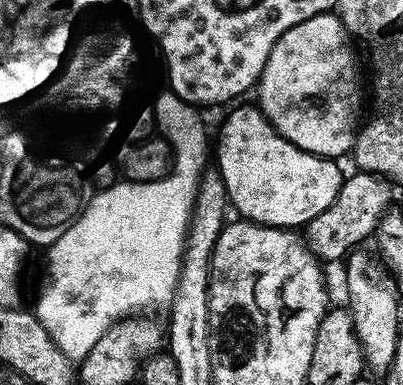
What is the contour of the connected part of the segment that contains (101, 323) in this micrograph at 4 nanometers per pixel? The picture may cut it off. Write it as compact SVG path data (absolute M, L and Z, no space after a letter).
M164 92L153 102L153 109L158 129L173 151L170 171L164 178L152 182L119 180L116 186L93 193L91 202L79 219L46 251L47 283L33 305L33 313L57 346L74 362L82 361L94 350L101 336L120 318L150 311L147 310L150 306L166 307L174 298L175 288L179 284L191 210L195 206L199 179L205 173L203 165L207 162L207 154L209 158L207 130L199 119L200 111L176 94Z

